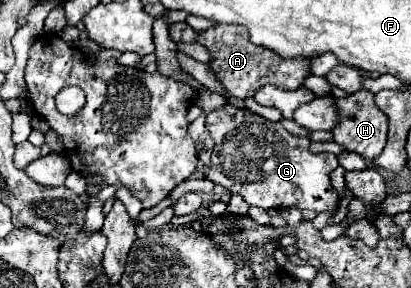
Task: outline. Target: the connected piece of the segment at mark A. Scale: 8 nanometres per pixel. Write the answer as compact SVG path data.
M217 23L215 27L199 33L197 43L205 45L209 49L209 69L215 73L215 77L223 83L225 87L225 99L237 97L237 99L247 99L257 93L263 85L275 85L279 89L299 89L303 87L305 77L309 75L309 61L297 57L297 59L283 59L277 53L251 45L247 39L247 29L239 25L221 25Z

